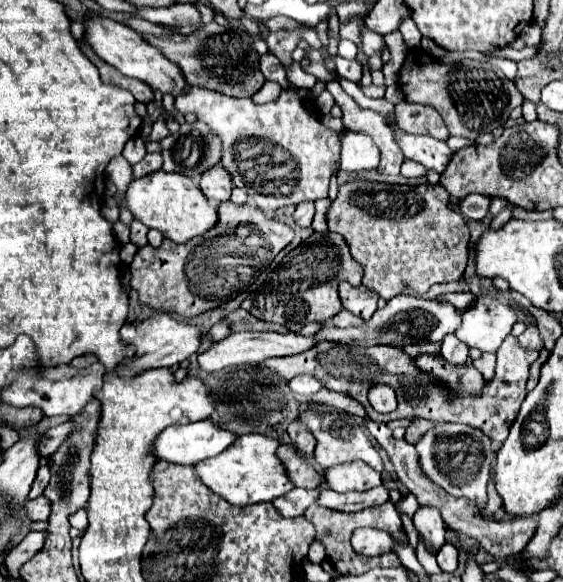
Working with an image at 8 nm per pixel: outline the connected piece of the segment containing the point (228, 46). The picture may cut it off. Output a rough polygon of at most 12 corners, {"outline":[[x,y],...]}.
{"outline":[[240,21],[144,39],[196,87],[252,97],[266,81]]}

